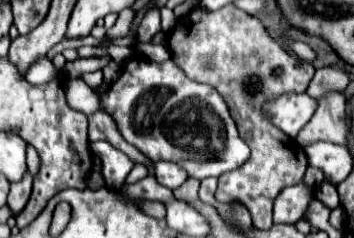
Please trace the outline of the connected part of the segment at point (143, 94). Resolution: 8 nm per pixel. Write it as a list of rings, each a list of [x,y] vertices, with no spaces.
[[[132,58],[102,96],[90,90],[84,80],[68,80],[64,90],[74,110],[110,114],[126,142],[136,146],[152,162],[168,160],[180,164],[192,178],[204,180],[208,176],[222,176],[224,172],[240,168],[250,156],[250,148],[238,136],[220,92],[208,84],[190,80],[172,58],[162,64]]]

